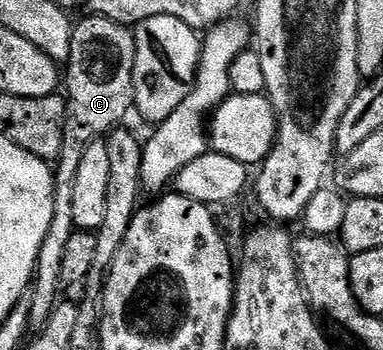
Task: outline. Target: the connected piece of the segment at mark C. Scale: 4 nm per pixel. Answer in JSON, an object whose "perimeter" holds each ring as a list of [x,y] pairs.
{"perimeter":[[[84,16],[72,28],[70,56],[66,63],[66,128],[62,136],[62,152],[54,162],[56,179],[56,203],[54,220],[46,231],[46,240],[38,252],[34,283],[30,288],[28,324],[39,332],[56,311],[62,294],[62,260],[66,253],[66,243],[77,229],[74,224],[74,184],[82,156],[90,144],[101,141],[121,125],[120,122],[134,110],[134,56],[136,55],[136,36],[129,27],[114,20]]]}

